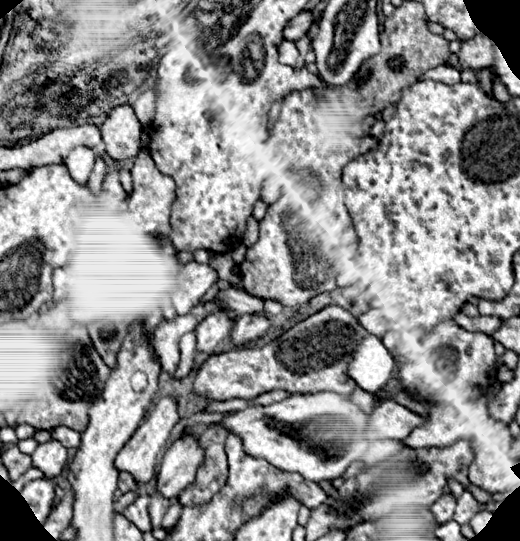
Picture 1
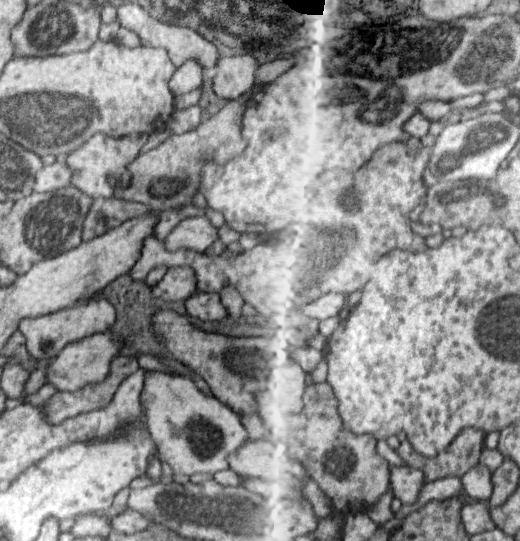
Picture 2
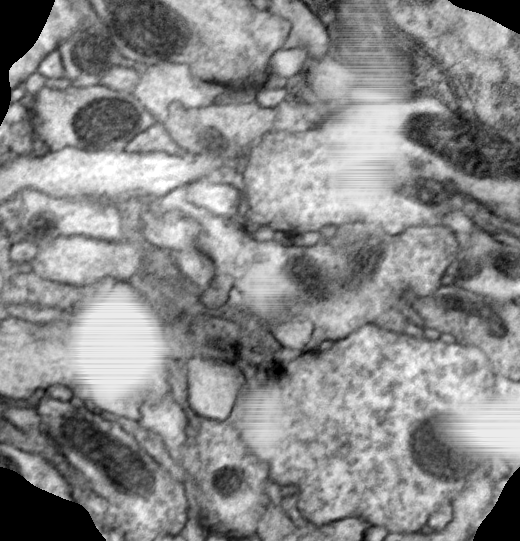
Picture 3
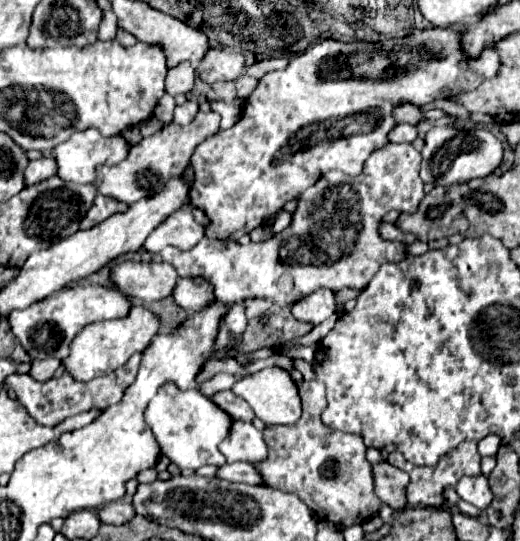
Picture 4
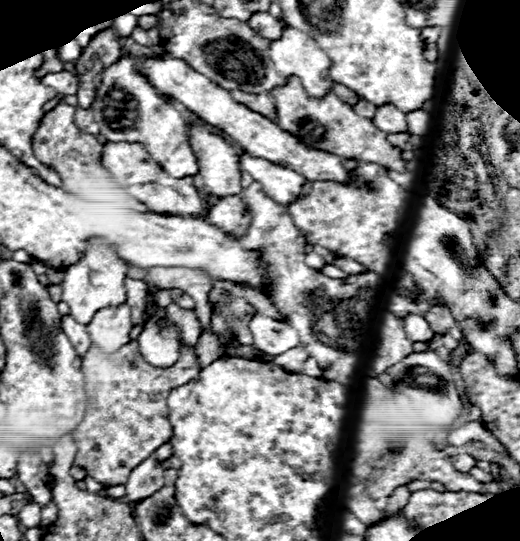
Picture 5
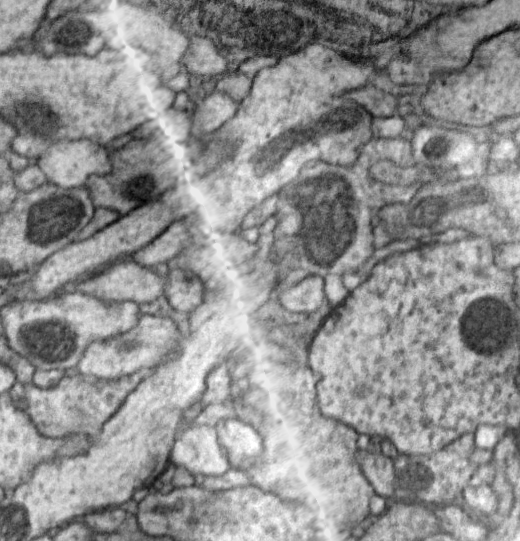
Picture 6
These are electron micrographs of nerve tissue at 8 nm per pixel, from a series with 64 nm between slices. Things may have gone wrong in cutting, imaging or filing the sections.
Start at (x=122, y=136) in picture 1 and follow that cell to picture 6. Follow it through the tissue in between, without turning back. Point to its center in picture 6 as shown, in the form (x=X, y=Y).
(x=200, y=59)

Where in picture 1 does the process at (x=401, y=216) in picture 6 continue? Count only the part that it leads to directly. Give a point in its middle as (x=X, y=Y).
(x=410, y=49)

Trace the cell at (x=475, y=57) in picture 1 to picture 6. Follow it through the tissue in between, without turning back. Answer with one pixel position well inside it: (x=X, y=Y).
(x=507, y=256)

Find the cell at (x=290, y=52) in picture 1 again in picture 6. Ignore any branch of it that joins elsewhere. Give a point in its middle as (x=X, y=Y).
(x=391, y=127)

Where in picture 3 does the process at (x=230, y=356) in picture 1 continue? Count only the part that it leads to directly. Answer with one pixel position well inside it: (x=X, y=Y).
(x=200, y=337)

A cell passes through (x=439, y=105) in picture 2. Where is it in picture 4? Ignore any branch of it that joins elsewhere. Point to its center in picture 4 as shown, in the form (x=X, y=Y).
(x=404, y=113)

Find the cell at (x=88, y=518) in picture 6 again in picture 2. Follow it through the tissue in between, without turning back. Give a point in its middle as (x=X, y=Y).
(x=130, y=522)

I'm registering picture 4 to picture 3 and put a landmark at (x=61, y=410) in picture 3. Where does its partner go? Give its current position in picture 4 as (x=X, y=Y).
(x=153, y=489)

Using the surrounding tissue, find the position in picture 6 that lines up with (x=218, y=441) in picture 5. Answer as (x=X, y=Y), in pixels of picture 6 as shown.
(x=379, y=392)

